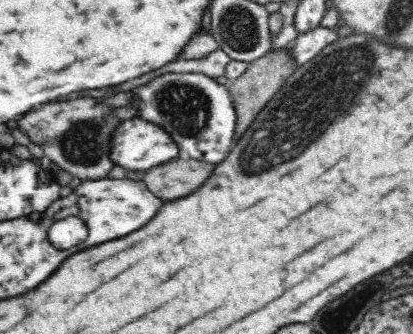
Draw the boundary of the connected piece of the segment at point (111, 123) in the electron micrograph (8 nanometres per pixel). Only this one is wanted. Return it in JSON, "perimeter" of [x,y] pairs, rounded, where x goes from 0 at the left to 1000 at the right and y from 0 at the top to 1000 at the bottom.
{"perimeter":[[[189,293],[150,311],[111,311],[51,347],[44,380],[68,404],[82,431],[104,443],[150,509],[169,515],[182,536],[247,539],[274,500],[264,476],[266,413],[291,362],[264,341],[266,320],[252,320],[237,296]]]}

